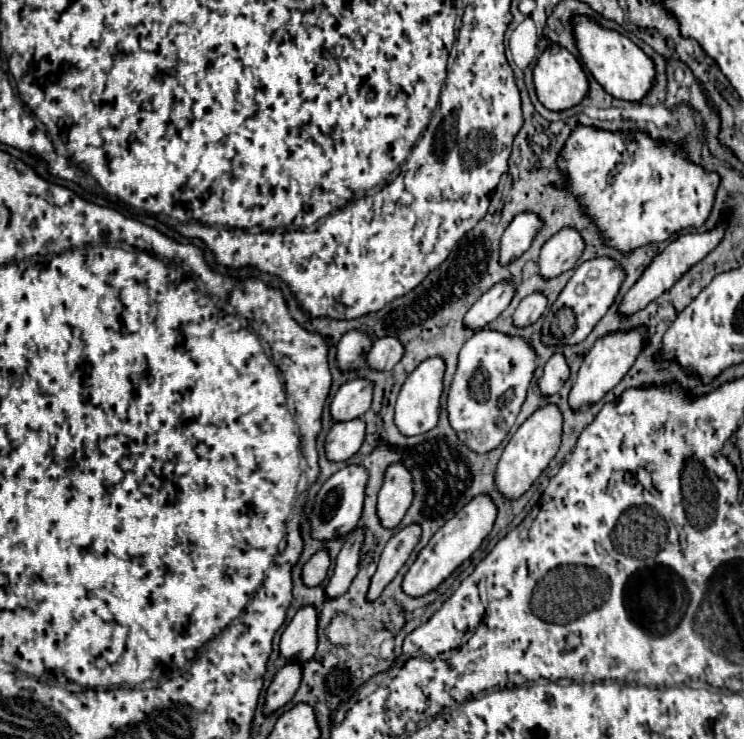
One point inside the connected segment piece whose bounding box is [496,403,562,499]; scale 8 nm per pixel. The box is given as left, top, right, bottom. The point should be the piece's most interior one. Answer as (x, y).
(528, 453)

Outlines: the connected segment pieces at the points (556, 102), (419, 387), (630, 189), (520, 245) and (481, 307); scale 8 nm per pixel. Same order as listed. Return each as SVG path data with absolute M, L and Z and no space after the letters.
M552 45L540 55L536 69L534 69L534 87L536 87L538 99L550 111L564 111L564 109L576 107L584 101L584 97L590 91L590 83L588 83L588 77L584 73L582 65L568 49L560 47L560 45Z
M428 357L406 379L396 401L396 427L404 435L420 435L430 431L438 423L440 397L444 391L444 361L440 357Z
M578 125L562 149L562 159L558 159L562 171L570 175L570 191L586 211L596 219L606 241L628 253L646 243L664 241L672 233L686 227L700 227L712 209L714 193L720 177L716 173L704 173L702 167L684 159L678 147L660 145L652 141L646 133L608 133L592 127Z
M536 213L516 215L502 235L500 263L508 265L510 261L518 259L532 245L536 233L540 231L540 225L542 225L542 221L540 221L540 217L536 217Z
M498 281L488 293L484 293L466 313L464 323L470 329L482 329L496 319L512 301L516 287L512 281Z

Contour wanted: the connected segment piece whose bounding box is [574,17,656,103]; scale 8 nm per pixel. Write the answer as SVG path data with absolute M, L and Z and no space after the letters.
M574 17L574 35L584 65L590 69L594 79L606 89L606 93L632 103L642 101L650 93L656 77L654 61L648 55L644 55L644 51L638 45L634 45L628 37L620 35L618 31L602 29L586 17Z

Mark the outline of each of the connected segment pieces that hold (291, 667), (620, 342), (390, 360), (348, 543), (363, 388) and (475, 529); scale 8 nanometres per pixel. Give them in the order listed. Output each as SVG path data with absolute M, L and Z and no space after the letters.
M288 661L274 677L270 689L266 691L266 703L264 703L264 713L274 713L278 707L286 705L296 689L300 687L300 673L304 671L304 665L300 661Z
M640 325L636 329L606 333L604 337L600 337L600 341L596 341L594 347L584 357L584 363L570 391L570 407L578 409L582 405L592 405L600 401L610 389L614 389L620 383L620 379L634 365L636 357L642 353L642 349L644 349L644 329L640 329Z
M382 337L374 343L372 351L368 353L368 365L378 371L390 371L404 355L404 345L396 341L396 337Z
M356 527L342 545L342 551L336 557L336 567L334 567L334 575L326 587L326 595L328 597L338 597L342 593L348 591L348 585L352 583L352 579L358 573L358 565L360 565L360 545L364 543L364 533L360 533L360 527Z
M354 379L344 383L332 399L330 413L334 421L350 421L362 417L372 403L372 381Z
M484 493L476 495L446 525L442 525L434 533L434 537L428 541L428 545L418 553L416 561L412 563L410 571L406 573L406 577L402 581L402 589L412 597L420 597L420 595L426 595L428 591L436 589L446 577L450 577L450 573L460 563L464 563L480 547L484 537L492 531L496 515L498 515L498 509L496 509L492 497L484 497Z

